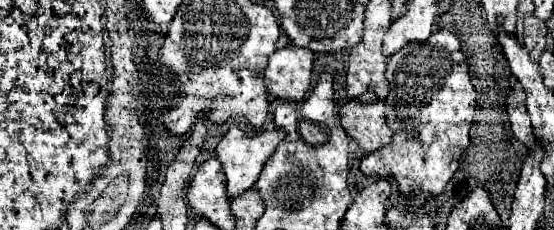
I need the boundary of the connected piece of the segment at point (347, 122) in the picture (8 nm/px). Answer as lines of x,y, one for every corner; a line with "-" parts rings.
349,100
339,110
341,126
347,136
353,138
359,148
367,154
383,148
387,144
387,134
391,134
385,124
385,102
365,102
365,100

